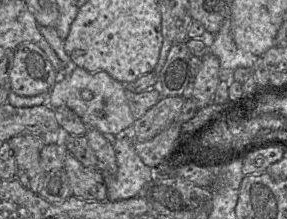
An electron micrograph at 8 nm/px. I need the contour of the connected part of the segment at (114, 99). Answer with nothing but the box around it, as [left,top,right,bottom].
[48,67,136,137]

